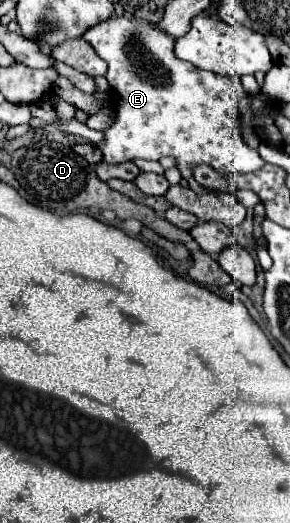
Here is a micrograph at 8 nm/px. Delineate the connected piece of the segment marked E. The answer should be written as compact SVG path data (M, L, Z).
M112 16L92 28L88 28L82 38L96 50L96 54L106 60L108 72L106 80L110 82L110 88L114 94L110 94L110 102L116 108L114 110L114 122L110 128L104 130L104 140L96 144L104 160L108 164L118 162L132 162L132 160L160 160L164 156L176 158L176 166L182 174L182 178L192 178L192 168L198 164L208 164L222 176L228 174L246 174L260 170L266 162L260 158L258 150L248 146L236 112L236 102L232 96L231 82L224 76L206 72L196 68L190 62L184 62L174 56L174 42L176 38L160 30L156 24L150 24L140 18L118 18Z

